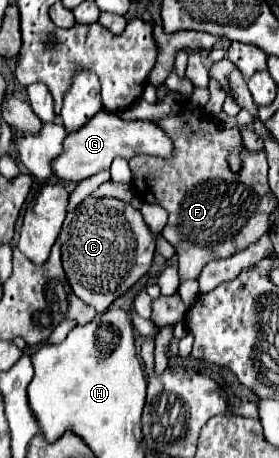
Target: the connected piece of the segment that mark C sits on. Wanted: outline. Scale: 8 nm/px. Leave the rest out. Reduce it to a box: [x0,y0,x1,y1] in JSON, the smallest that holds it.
[59,196,155,314]

